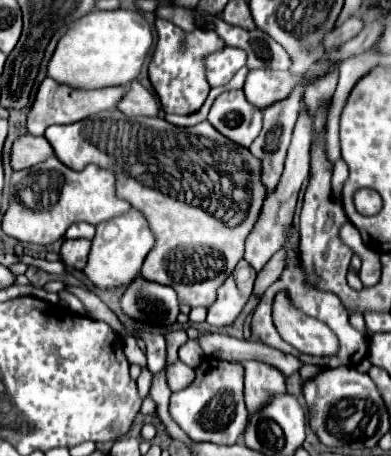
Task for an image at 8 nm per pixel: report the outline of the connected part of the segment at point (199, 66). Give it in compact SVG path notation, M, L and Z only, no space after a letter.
M161 18L156 19L154 25L157 32L157 46L149 62L151 86L157 92L163 112L193 114L203 106L211 90L205 78L205 56L217 52L219 48L225 48L225 42L209 28L207 30L198 28L191 34L185 34L178 26Z

